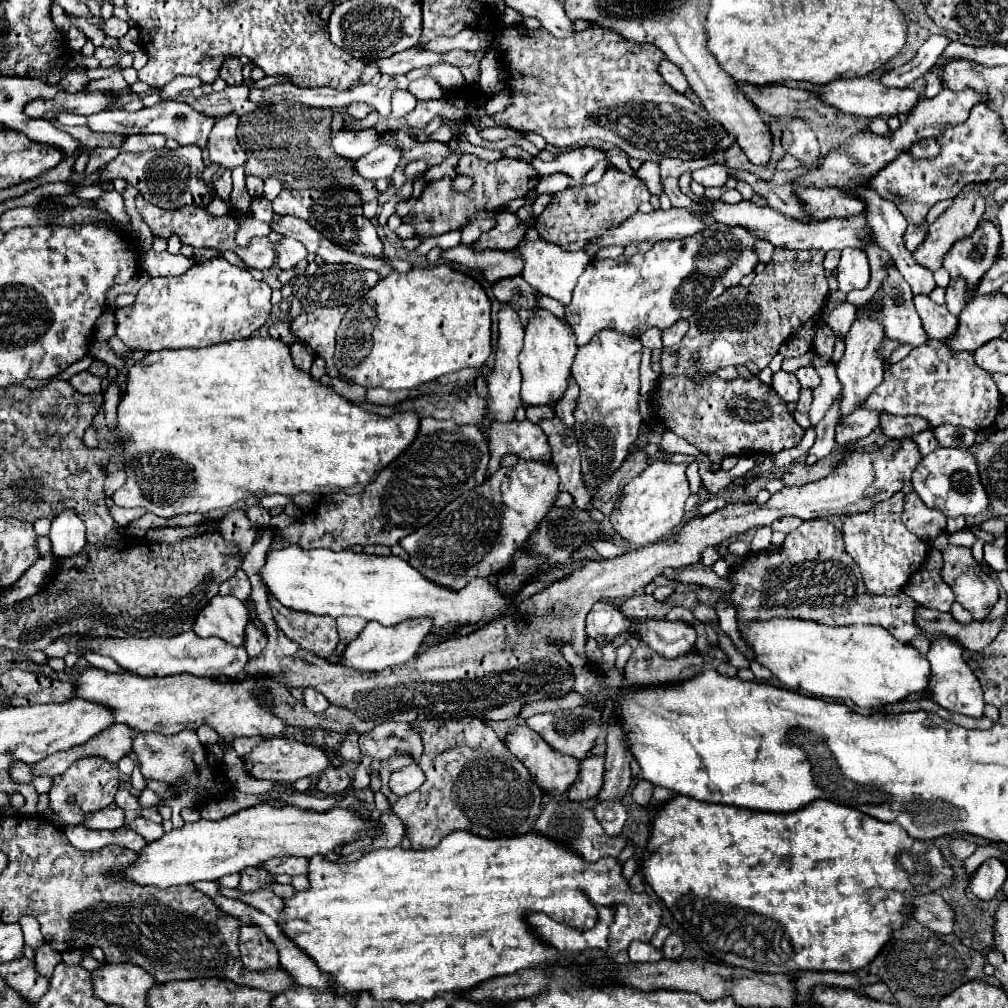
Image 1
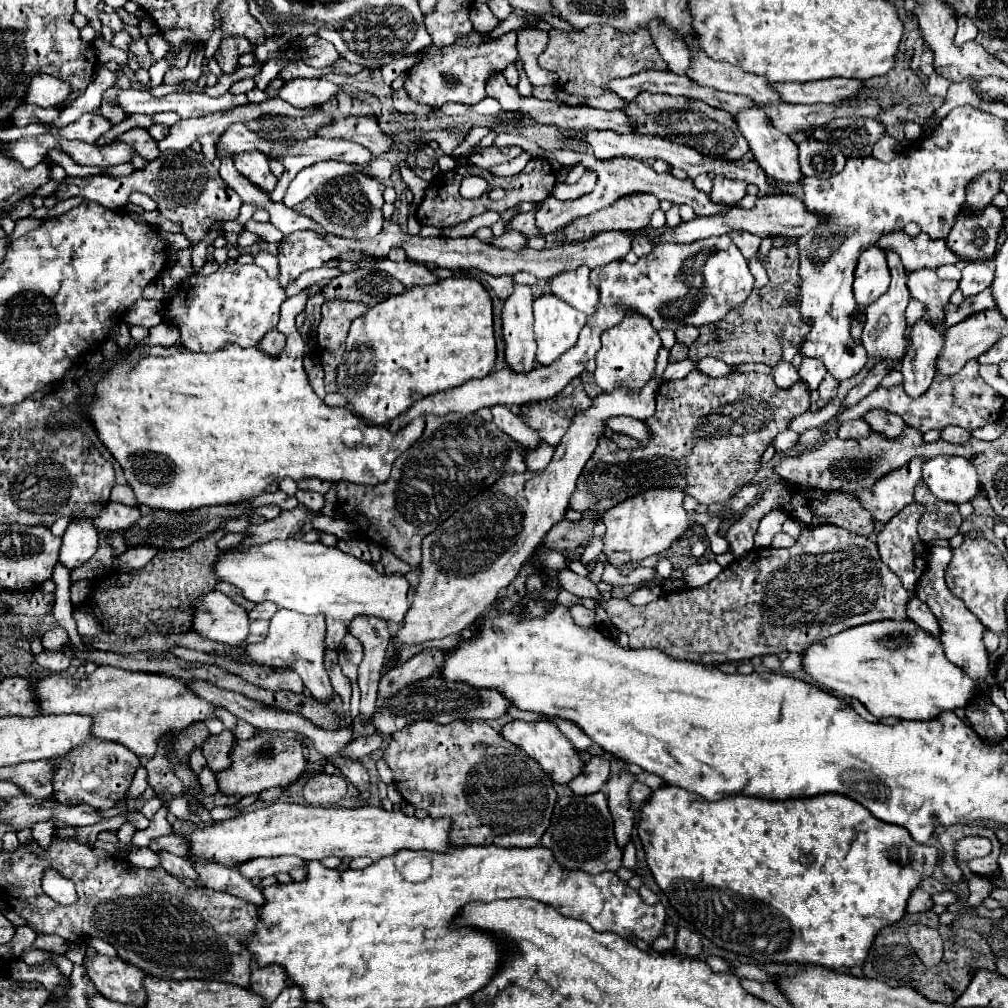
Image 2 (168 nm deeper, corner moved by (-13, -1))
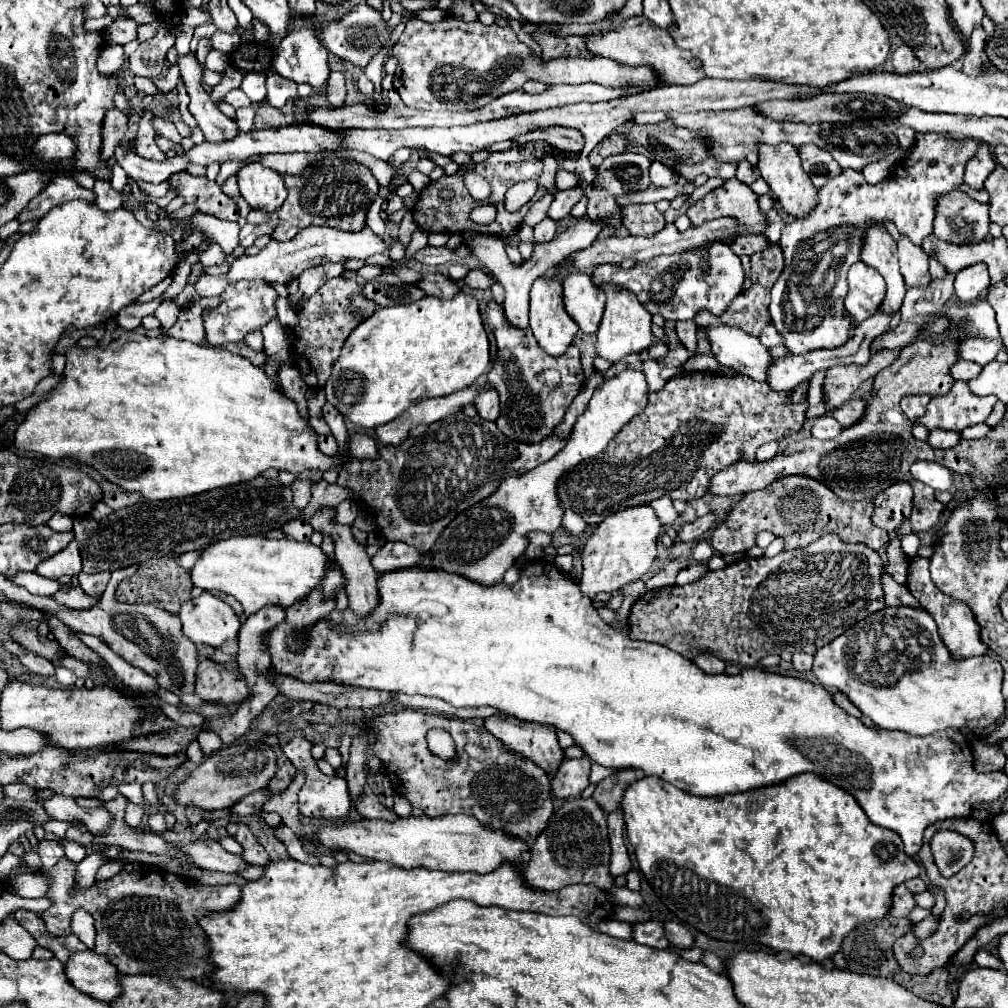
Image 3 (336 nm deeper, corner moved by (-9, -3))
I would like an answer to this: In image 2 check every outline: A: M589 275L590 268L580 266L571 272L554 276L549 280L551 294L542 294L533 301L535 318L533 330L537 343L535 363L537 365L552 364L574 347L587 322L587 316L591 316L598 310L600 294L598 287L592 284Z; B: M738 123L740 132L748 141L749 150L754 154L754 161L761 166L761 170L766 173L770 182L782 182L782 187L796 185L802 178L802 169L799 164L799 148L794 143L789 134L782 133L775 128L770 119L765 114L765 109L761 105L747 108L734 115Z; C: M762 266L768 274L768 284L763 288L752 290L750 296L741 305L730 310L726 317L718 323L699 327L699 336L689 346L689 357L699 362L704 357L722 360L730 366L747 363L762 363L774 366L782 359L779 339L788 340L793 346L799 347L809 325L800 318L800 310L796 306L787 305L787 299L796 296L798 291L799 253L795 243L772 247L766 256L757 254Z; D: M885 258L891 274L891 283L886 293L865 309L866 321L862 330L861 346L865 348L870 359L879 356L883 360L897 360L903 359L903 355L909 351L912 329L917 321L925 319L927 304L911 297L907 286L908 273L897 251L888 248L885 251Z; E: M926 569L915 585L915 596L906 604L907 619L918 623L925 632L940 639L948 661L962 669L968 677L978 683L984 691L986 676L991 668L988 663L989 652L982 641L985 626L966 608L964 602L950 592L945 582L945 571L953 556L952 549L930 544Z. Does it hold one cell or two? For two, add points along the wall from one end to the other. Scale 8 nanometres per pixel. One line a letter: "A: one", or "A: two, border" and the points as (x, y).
A: two, border (551, 293), (569, 304), (587, 315)
B: one
C: one
D: two, border (911, 297), (904, 311), (905, 346), (903, 354)
E: two, border (915, 595), (929, 608), (937, 619), (939, 637)

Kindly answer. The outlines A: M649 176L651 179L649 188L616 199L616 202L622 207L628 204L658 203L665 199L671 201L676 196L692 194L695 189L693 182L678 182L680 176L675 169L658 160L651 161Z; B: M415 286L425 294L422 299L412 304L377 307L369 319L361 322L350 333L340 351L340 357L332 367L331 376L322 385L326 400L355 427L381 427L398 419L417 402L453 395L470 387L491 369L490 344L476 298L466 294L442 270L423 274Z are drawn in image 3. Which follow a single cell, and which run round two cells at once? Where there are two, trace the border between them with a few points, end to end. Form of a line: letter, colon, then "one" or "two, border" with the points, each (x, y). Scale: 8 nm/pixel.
A: two, border (678, 182), (669, 185), (655, 185), (651, 183)
B: two, border (459, 288), (449, 298), (425, 295)

